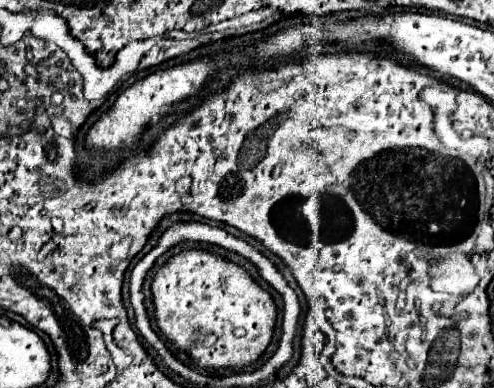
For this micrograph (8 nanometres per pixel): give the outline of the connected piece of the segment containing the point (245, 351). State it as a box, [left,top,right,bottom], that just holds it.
[153,248,277,372]

